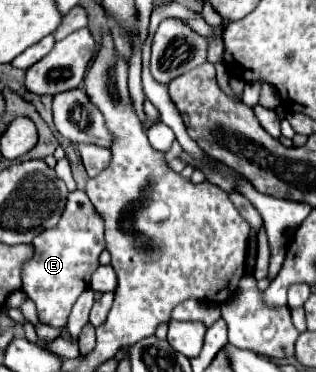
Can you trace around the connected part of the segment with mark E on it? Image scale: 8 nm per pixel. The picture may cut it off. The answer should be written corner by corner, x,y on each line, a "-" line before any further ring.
72,191
68,195
68,201
66,201
66,207
64,207
60,223
54,229
46,229
38,237
34,237
32,247
34,247
34,255
22,267
22,289
36,303
38,321
40,323
50,325
50,327
64,327
66,319
70,315
72,305
76,303
76,299
80,297
80,293
84,289
88,289
90,275
100,265
98,257
106,249
106,245
104,245
104,221
96,213
96,209
92,207
92,203
88,201
88,197
86,197
84,191

